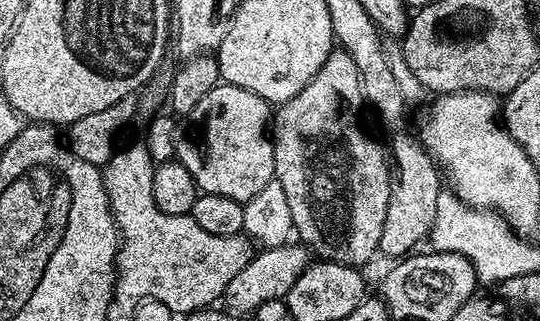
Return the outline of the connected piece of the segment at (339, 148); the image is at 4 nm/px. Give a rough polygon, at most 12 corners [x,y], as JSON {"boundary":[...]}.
{"boundary":[[346,50],[272,118],[274,176],[319,259],[365,267],[388,150]]}

